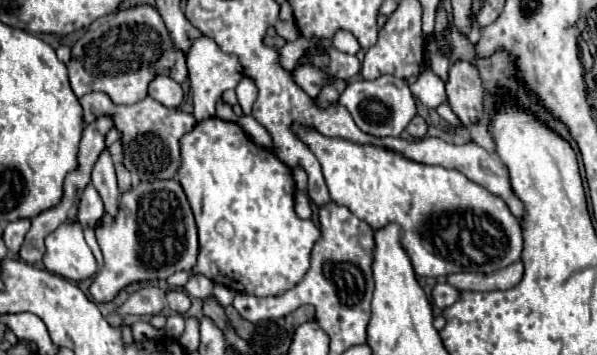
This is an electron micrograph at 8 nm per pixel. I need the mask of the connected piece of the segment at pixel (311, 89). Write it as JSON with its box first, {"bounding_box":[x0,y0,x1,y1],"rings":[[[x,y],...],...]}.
{"bounding_box":[293,66,325,98],"rings":[[[297,66],[293,70],[293,80],[305,94],[315,98],[325,84],[325,74],[321,70],[315,70],[313,66]]]}

